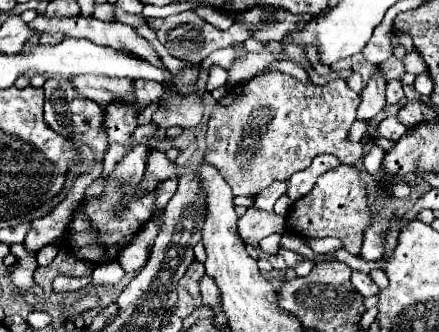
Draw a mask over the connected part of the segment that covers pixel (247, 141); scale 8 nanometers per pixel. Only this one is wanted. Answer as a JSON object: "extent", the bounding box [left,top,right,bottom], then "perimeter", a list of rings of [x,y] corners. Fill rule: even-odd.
{"extent":[205,72,363,196],"perimeter":[[[271,72],[253,78],[251,82],[237,84],[225,98],[215,102],[207,128],[205,160],[221,170],[235,196],[257,196],[275,180],[289,180],[295,172],[305,170],[319,154],[333,154],[343,164],[355,164],[363,156],[363,146],[351,144],[347,132],[355,122],[357,102],[361,102],[359,94],[355,94],[345,80],[333,80],[327,86],[313,86],[311,82],[299,82],[289,74]]]}

